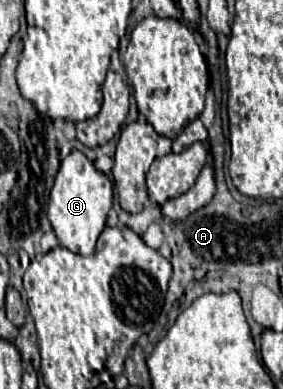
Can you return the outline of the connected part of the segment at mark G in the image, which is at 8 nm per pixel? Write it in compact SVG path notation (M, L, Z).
M72 151L62 159L48 201L48 221L62 247L78 255L92 255L94 245L106 227L106 217L112 207L112 181L94 169L84 153Z

